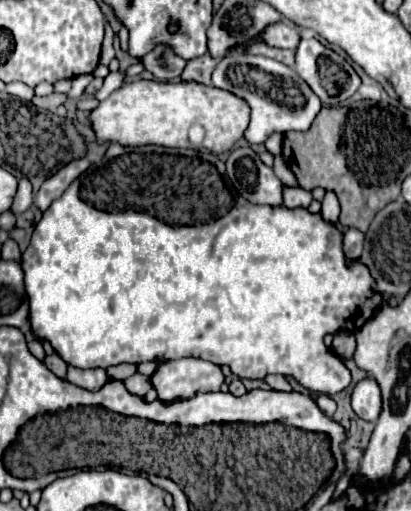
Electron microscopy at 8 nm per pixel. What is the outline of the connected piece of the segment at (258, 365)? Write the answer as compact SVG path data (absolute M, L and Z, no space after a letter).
M112 142L104 152L102 162L94 164L90 170L78 176L68 186L68 190L56 202L52 202L52 206L42 214L40 222L36 224L30 246L20 258L30 298L30 324L34 328L34 334L38 338L46 338L66 364L80 368L108 368L122 362L140 364L146 360L166 362L182 356L196 356L202 360L210 360L218 366L230 366L232 374L236 374L238 378L264 380L268 374L282 374L296 378L310 392L324 392L328 395L347 388L351 383L350 370L344 366L340 356L336 356L330 348L324 346L324 336L358 330L368 318L372 318L380 310L384 300L382 294L374 288L376 280L360 260L346 264L342 232L336 228L336 224L326 222L320 212L308 212L308 208L250 204L242 194L238 194L226 184L222 176L224 164L206 150L160 146L146 146L144 150L146 152L142 154L136 152L136 148L126 148L122 144Z

